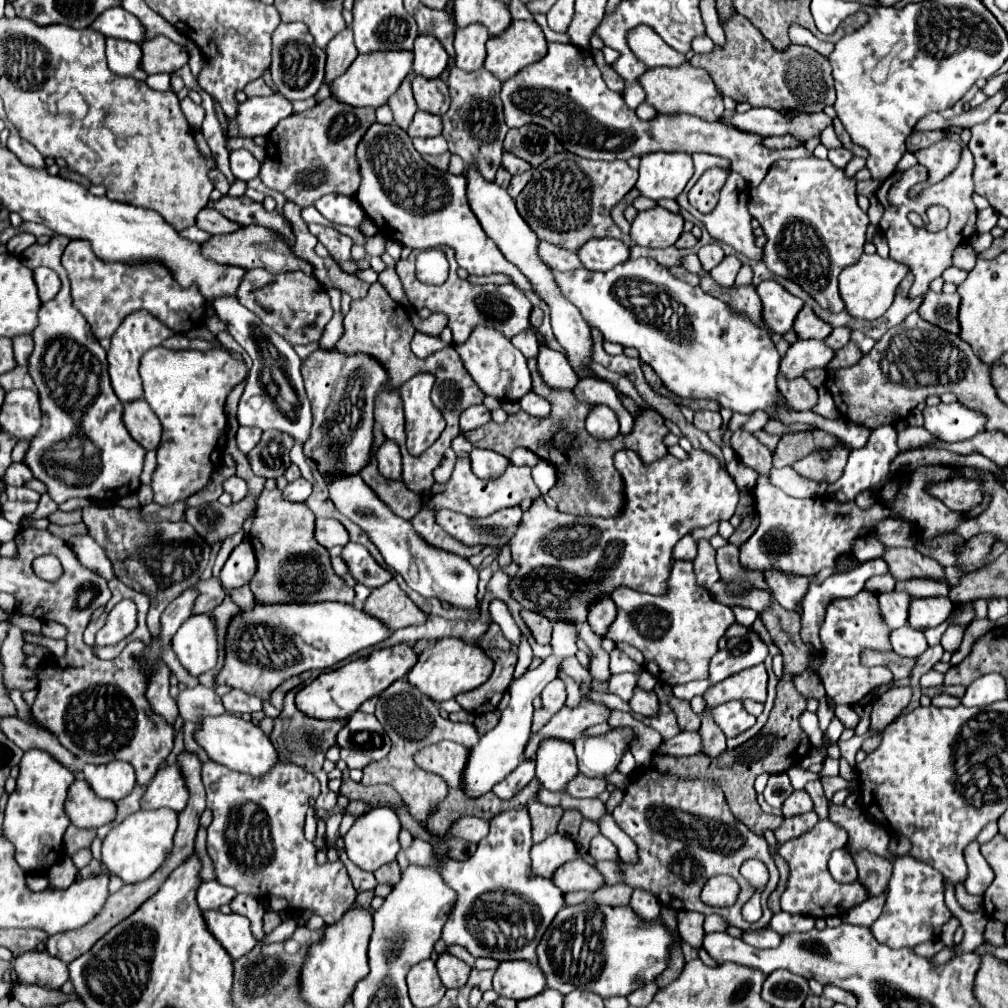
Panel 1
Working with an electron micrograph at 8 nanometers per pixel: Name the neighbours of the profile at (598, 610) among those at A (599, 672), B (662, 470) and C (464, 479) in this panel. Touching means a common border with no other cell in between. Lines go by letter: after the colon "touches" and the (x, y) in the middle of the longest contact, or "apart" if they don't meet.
A: touches (592, 631)
B: touches (593, 604)
C: apart

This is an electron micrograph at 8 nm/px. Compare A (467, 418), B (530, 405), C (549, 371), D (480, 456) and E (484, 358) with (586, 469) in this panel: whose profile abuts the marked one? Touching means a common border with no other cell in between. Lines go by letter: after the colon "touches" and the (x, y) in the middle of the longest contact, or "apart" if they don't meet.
A: touches (477, 427)
B: touches (544, 398)
C: touches (545, 380)
D: touches (492, 450)
E: touches (530, 374)

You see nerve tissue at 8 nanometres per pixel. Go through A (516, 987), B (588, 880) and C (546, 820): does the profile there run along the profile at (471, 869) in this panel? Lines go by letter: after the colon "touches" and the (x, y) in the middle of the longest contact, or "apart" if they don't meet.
A: touches (513, 959)
B: touches (557, 886)
C: touches (531, 825)

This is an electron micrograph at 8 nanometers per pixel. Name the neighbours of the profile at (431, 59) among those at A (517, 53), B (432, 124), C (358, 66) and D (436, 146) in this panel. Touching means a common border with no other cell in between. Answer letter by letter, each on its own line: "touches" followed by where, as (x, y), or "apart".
A: apart
B: apart
C: touches (412, 61)
D: apart

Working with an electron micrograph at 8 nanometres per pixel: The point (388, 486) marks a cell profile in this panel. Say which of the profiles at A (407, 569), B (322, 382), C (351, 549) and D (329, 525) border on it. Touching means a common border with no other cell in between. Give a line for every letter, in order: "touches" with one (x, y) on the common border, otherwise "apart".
A: touches (382, 499)
B: touches (367, 464)
C: apart
D: apart

